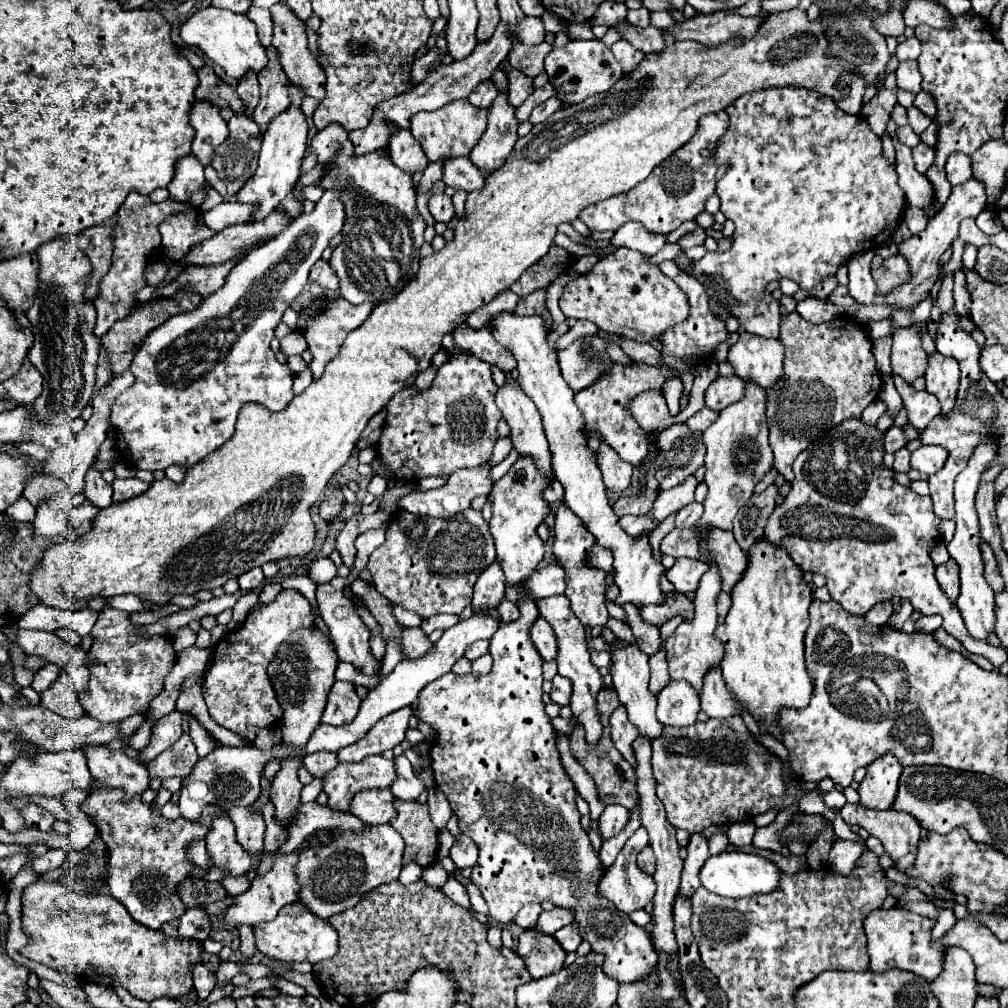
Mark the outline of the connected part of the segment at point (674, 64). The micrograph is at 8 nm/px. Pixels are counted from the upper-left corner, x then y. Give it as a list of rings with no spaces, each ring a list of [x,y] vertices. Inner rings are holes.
[[[790,9],[790,11],[782,11],[782,13],[768,13],[758,31],[756,37],[752,39],[730,39],[728,43],[722,43],[718,47],[708,47],[704,43],[696,43],[696,41],[674,41],[672,45],[664,47],[664,51],[660,53],[652,53],[644,57],[644,63],[640,63],[640,67],[636,67],[636,71],[632,71],[632,75],[624,75],[620,81],[616,81],[616,87],[612,87],[612,91],[606,91],[604,95],[592,95],[588,99],[584,99],[584,103],[576,103],[576,105],[568,105],[562,107],[560,111],[556,111],[548,121],[538,123],[532,127],[532,131],[526,137],[520,137],[516,141],[516,147],[512,149],[512,155],[506,159],[506,163],[496,169],[494,173],[490,173],[486,177],[486,185],[480,191],[472,191],[468,195],[466,201],[466,215],[462,219],[458,219],[458,225],[454,229],[454,239],[448,241],[444,245],[444,249],[434,251],[430,257],[420,259],[420,269],[416,273],[416,277],[390,301],[380,303],[374,307],[372,315],[368,321],[364,321],[356,331],[352,331],[352,335],[348,335],[348,339],[342,343],[340,353],[336,355],[336,359],[326,363],[326,371],[320,379],[316,379],[310,387],[306,387],[300,395],[296,395],[292,399],[292,403],[288,403],[288,407],[284,411],[268,411],[266,407],[260,407],[260,403],[246,403],[240,409],[238,421],[236,421],[236,433],[232,435],[232,439],[228,439],[228,443],[224,443],[214,455],[208,455],[202,463],[190,467],[186,471],[186,479],[178,485],[174,481],[170,481],[168,477],[154,481],[150,485],[150,489],[144,495],[138,495],[130,501],[124,503],[112,503],[110,507],[102,509],[94,523],[92,529],[78,537],[76,541],[68,541],[68,543],[60,543],[60,545],[52,545],[46,549],[42,565],[32,573],[32,581],[30,587],[32,591],[40,597],[40,601],[48,607],[56,607],[56,609],[84,609],[88,599],[94,597],[114,597],[114,595],[126,595],[132,593],[136,597],[140,597],[142,601],[152,601],[156,605],[166,605],[170,601],[172,595],[182,593],[182,595],[194,595],[200,589],[216,589],[222,587],[228,579],[232,577],[240,577],[244,571],[250,571],[252,567],[264,565],[272,559],[280,561],[284,557],[292,557],[292,555],[306,555],[308,551],[312,551],[314,547],[314,523],[310,517],[310,507],[312,503],[318,501],[318,497],[322,495],[322,489],[326,487],[326,483],[330,481],[330,477],[348,461],[356,441],[360,439],[366,423],[372,419],[374,413],[378,413],[382,407],[386,407],[386,403],[392,399],[394,393],[398,393],[402,387],[414,383],[416,375],[424,369],[430,367],[432,357],[440,351],[442,347],[442,337],[450,331],[454,331],[458,325],[462,325],[468,317],[468,313],[472,313],[474,309],[482,307],[484,303],[490,303],[500,291],[508,289],[530,265],[534,265],[536,261],[540,261],[550,245],[554,243],[556,231],[560,223],[572,223],[574,219],[578,219],[580,211],[592,203],[598,203],[602,199],[608,199],[612,195],[620,195],[630,191],[634,185],[638,185],[640,181],[644,181],[652,169],[656,165],[660,165],[666,157],[670,157],[676,149],[680,149],[684,143],[688,143],[692,139],[692,135],[698,129],[698,121],[702,115],[708,113],[718,113],[722,109],[726,109],[734,99],[738,99],[744,93],[754,93],[758,89],[766,89],[766,87],[784,87],[784,85],[796,85],[796,87],[808,87],[808,89],[816,89],[824,95],[830,95],[834,101],[839,101],[850,93],[850,87],[841,91],[834,88],[836,79],[840,79],[842,73],[848,73],[848,67],[844,67],[844,63],[840,63],[838,59],[828,59],[828,55],[824,55],[824,51],[828,51],[828,39],[824,39],[824,23],[820,23],[820,19],[810,21],[806,11]],[[232,515],[246,515],[246,523],[230,519]]]

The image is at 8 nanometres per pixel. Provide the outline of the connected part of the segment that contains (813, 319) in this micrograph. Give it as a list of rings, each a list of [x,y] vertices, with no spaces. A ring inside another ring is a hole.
[[[802,299],[798,301],[798,307],[796,311],[810,323],[820,323],[820,321],[826,321],[826,319],[834,319],[838,315],[842,315],[846,309],[842,307],[836,307],[832,303],[828,303],[826,299]]]

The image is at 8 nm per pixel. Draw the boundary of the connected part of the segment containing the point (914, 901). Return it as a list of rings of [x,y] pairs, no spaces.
[[[908,887],[908,893],[902,895],[902,897],[898,899],[898,903],[900,903],[904,909],[914,911],[914,913],[920,913],[920,915],[930,917],[930,919],[938,915],[938,909],[926,899],[924,893],[922,893],[920,889],[916,889],[916,887]]]

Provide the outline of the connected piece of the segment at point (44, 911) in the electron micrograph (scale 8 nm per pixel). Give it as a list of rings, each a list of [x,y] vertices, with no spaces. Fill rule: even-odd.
[[[38,877],[32,885],[28,885],[22,893],[22,929],[24,933],[28,935],[28,945],[24,949],[20,949],[20,955],[32,959],[32,961],[38,961],[54,971],[60,971],[60,973],[70,973],[70,975],[78,975],[82,979],[88,979],[88,977],[102,977],[104,975],[104,985],[108,987],[124,987],[128,989],[134,997],[138,999],[144,999],[144,1001],[152,1001],[152,999],[158,999],[158,997],[182,997],[186,995],[190,989],[192,989],[192,973],[190,973],[190,965],[192,963],[200,963],[200,953],[202,949],[198,947],[198,941],[192,941],[192,939],[172,939],[172,937],[166,937],[162,935],[160,931],[152,931],[148,927],[140,927],[140,923],[136,923],[128,911],[124,911],[124,905],[118,903],[118,899],[112,899],[112,895],[92,895],[92,893],[86,893],[86,891],[80,891],[80,893],[70,893],[60,881],[46,881],[42,877]]]

